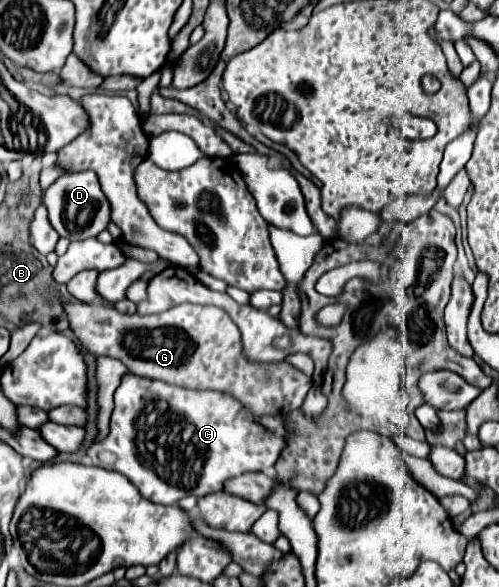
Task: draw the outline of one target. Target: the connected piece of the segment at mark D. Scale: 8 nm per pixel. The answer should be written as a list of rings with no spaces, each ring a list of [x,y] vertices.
[[[79,171],[61,175],[43,195],[43,203],[49,211],[49,221],[61,237],[69,241],[79,241],[87,237],[97,237],[109,223],[109,201],[105,199],[97,173],[95,171]]]

